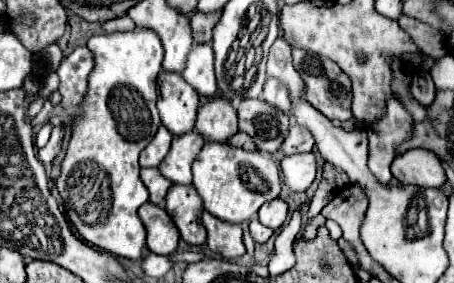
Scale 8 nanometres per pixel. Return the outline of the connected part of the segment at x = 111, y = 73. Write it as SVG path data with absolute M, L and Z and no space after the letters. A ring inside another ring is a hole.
M134 28L128 32L112 32L112 34L98 34L88 40L88 48L94 54L94 70L88 78L88 92L84 102L80 104L80 116L70 122L70 142L66 156L62 160L62 170L56 180L56 188L64 200L64 210L78 230L78 234L98 250L110 252L114 256L122 256L128 260L144 258L146 248L146 228L138 218L138 208L148 202L148 190L144 188L142 180L138 180L140 164L138 156L146 148L146 144L154 138L160 116L156 108L156 76L162 70L162 44L156 38L156 32L150 28Z

